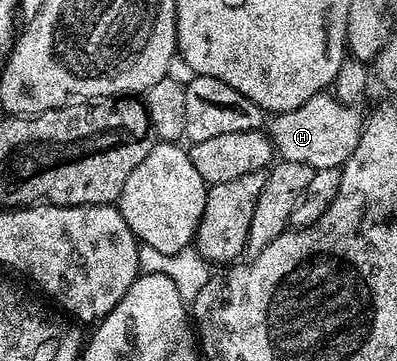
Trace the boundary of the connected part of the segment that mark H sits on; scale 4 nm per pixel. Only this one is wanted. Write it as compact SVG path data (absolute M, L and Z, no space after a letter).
M319 94L308 98L308 102L304 102L304 106L296 106L296 110L291 112L279 112L273 117L274 120L268 124L268 135L271 146L275 155L282 162L299 163L313 168L314 171L320 169L339 169L352 156L353 150L356 150L356 142L362 133L364 123L363 113L358 113L357 107L349 104L342 104L341 101L334 98L330 94Z

